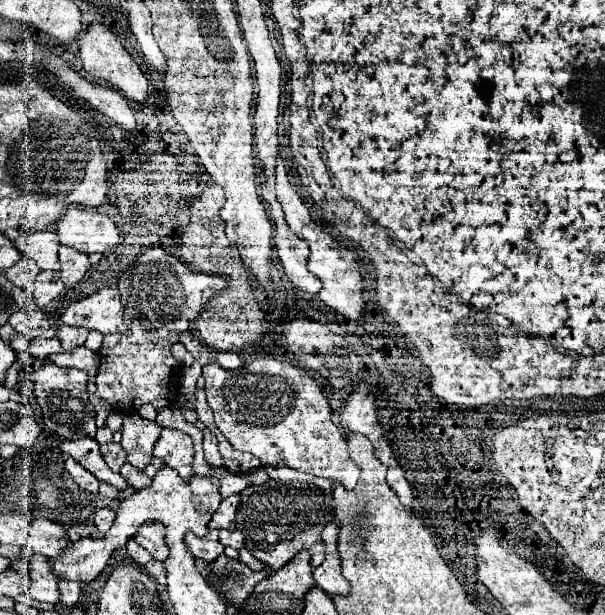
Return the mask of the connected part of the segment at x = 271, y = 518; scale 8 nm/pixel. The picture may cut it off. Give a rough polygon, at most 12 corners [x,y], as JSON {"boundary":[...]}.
{"boundary":[[287,468],[241,494],[237,530],[273,570],[325,560],[333,484]]}

